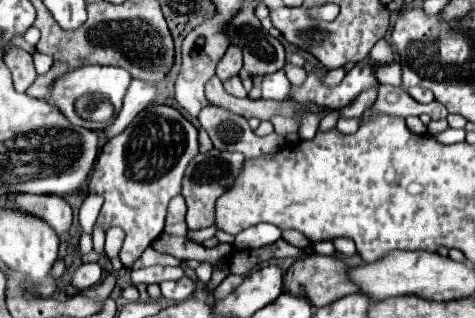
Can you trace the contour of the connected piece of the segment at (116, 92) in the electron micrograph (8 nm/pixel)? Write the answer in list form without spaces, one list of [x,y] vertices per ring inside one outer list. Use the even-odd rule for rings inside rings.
[[[117,66],[77,68],[77,70],[73,70],[73,72],[67,72],[65,76],[59,76],[59,78],[53,82],[53,88],[49,88],[49,96],[45,96],[45,102],[47,102],[47,104],[53,104],[53,108],[61,110],[71,124],[77,124],[77,126],[83,126],[83,128],[89,128],[89,130],[101,130],[105,124],[83,120],[83,118],[75,112],[75,102],[77,102],[81,96],[87,96],[87,94],[101,94],[105,100],[109,100],[109,102],[113,104],[115,112],[119,112],[129,82],[131,82],[129,72],[125,72],[123,68],[117,68]]]

